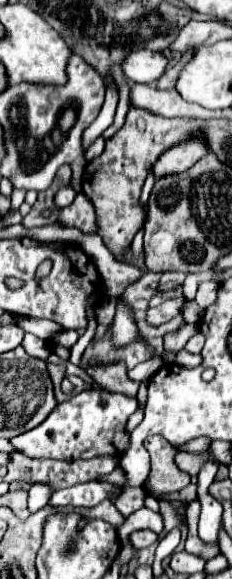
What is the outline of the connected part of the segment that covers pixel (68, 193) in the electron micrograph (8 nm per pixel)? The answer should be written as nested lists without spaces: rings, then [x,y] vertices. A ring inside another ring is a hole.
[[[68,183],[68,185],[64,185],[62,189],[58,189],[58,193],[56,193],[56,197],[54,197],[54,203],[56,203],[58,207],[66,207],[66,205],[70,205],[70,203],[74,201],[74,197],[76,197],[76,191],[74,191],[72,183]]]

